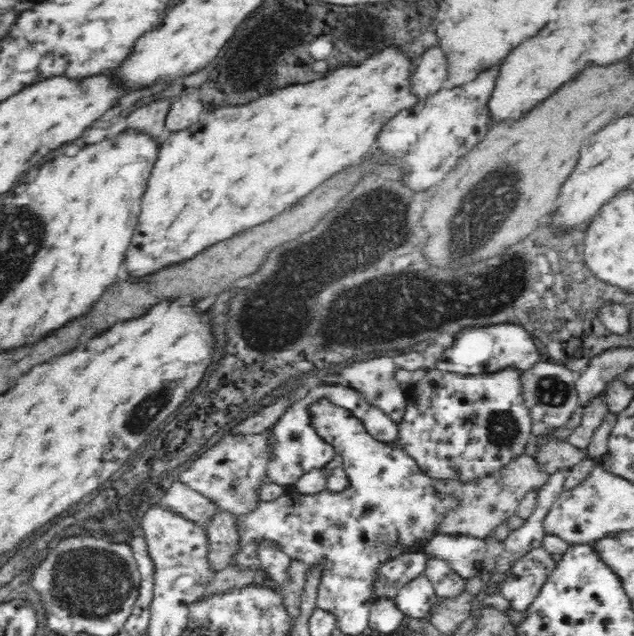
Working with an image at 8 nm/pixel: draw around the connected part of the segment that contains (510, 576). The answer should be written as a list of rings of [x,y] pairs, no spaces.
[[[542,546],[524,551],[506,565],[504,572],[494,575],[493,587],[518,611],[524,611],[557,567],[552,554]]]

